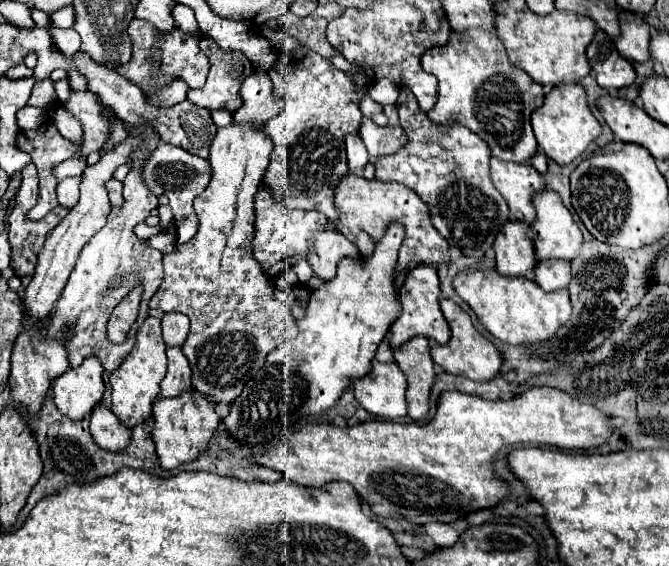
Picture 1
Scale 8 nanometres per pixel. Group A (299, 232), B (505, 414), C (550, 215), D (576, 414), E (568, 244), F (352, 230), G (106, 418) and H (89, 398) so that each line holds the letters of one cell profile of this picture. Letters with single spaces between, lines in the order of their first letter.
A
B D
C E
F
G
H

